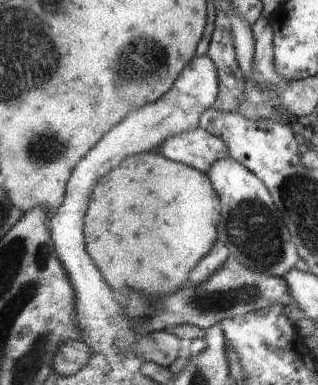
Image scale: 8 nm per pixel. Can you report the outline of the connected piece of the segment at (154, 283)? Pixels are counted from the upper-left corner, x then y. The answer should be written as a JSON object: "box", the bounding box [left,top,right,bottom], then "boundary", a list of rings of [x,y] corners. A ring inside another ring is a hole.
{"box":[84,151,221,304],"boundary":[[[159,151],[127,156],[107,175],[101,176],[84,217],[87,253],[122,302],[143,300],[155,304],[188,283],[189,272],[213,249],[218,239],[221,202],[206,173],[167,159]]]}

